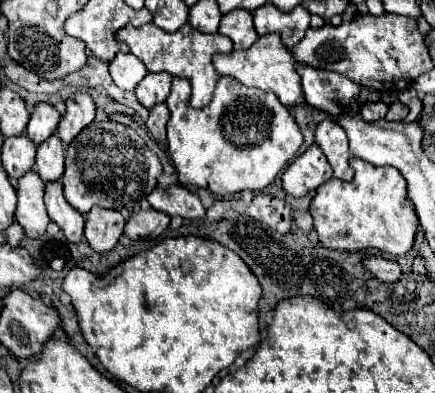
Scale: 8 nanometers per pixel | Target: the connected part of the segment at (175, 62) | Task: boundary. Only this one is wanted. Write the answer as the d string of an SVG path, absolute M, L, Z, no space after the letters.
M146 23L142 27L126 25L116 33L116 39L124 41L130 47L130 51L146 65L148 71L154 71L154 73L168 71L174 77L190 79L190 83L192 83L190 105L194 105L194 107L204 107L212 99L216 81L218 81L218 73L212 65L212 55L232 51L232 41L228 37L224 37L220 33L214 33L214 35L200 33L198 29L194 29L188 23L184 27L180 27L176 33L164 33L154 23Z

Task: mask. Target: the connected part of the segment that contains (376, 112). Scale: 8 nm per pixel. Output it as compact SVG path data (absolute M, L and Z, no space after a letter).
M382 101L362 105L362 117L366 121L378 121L378 119L382 119L386 115L386 111L388 111L388 105L382 103Z

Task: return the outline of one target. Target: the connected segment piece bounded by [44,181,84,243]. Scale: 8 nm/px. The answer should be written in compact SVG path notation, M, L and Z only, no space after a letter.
M62 181L46 183L44 203L48 209L48 217L64 231L66 239L78 243L84 237L84 217L72 205L68 205Z

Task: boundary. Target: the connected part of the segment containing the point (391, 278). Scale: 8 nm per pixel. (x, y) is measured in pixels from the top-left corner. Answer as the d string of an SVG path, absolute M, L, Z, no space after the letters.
M368 255L368 257L362 259L362 265L364 265L374 277L378 277L378 279L384 281L384 283L394 283L394 281L398 281L398 277L402 275L398 263L392 261L392 259L384 259L382 255Z

